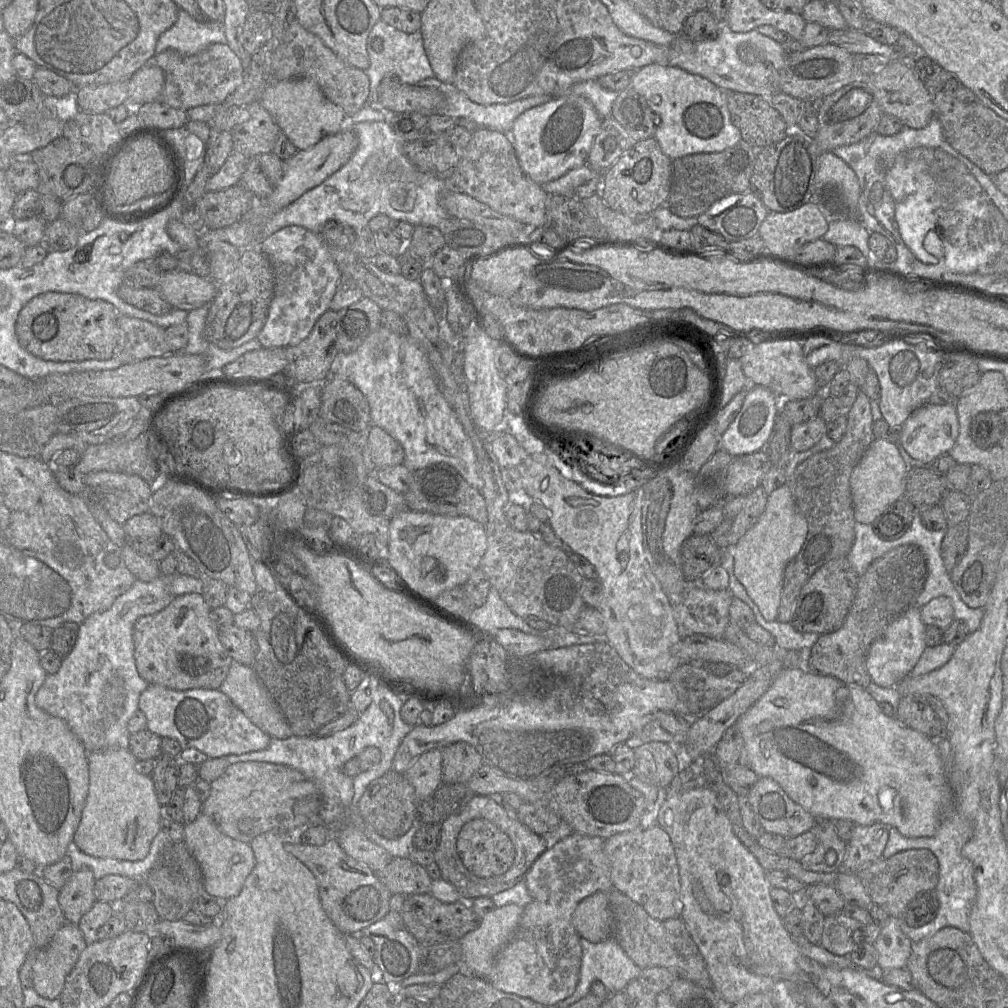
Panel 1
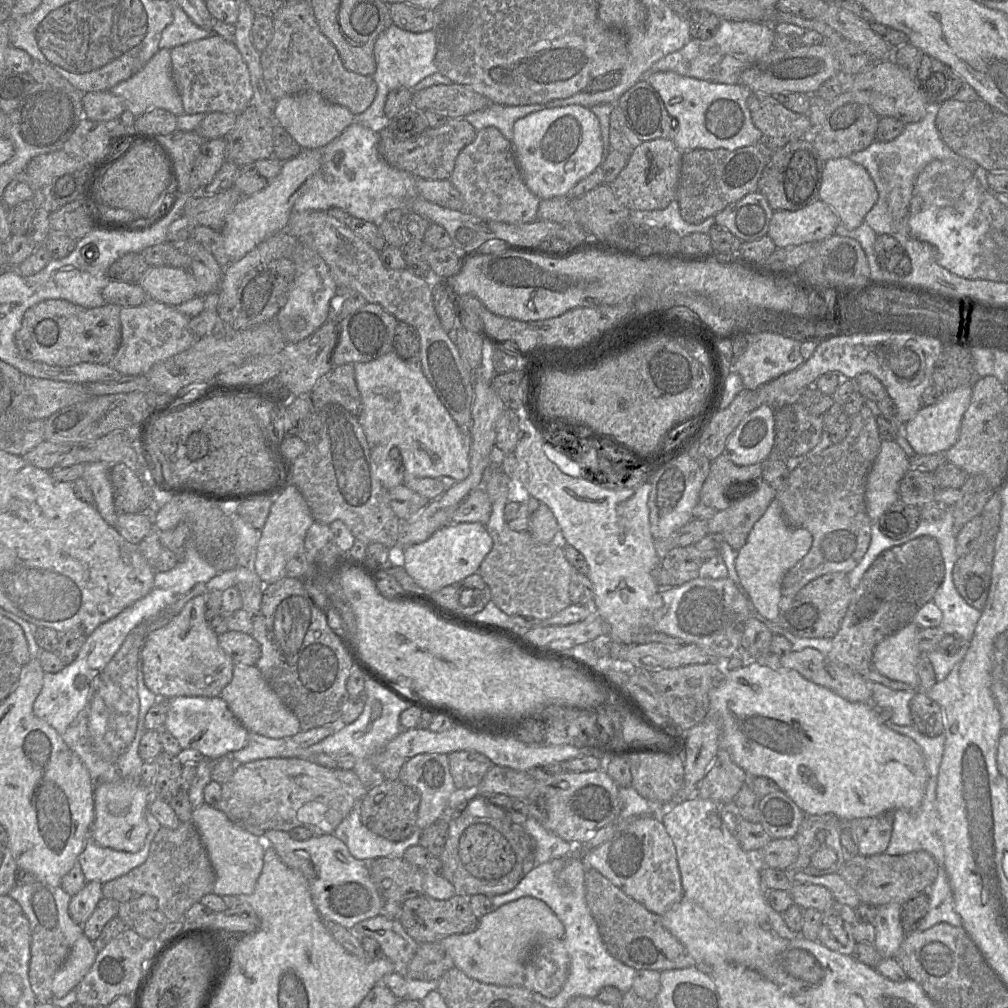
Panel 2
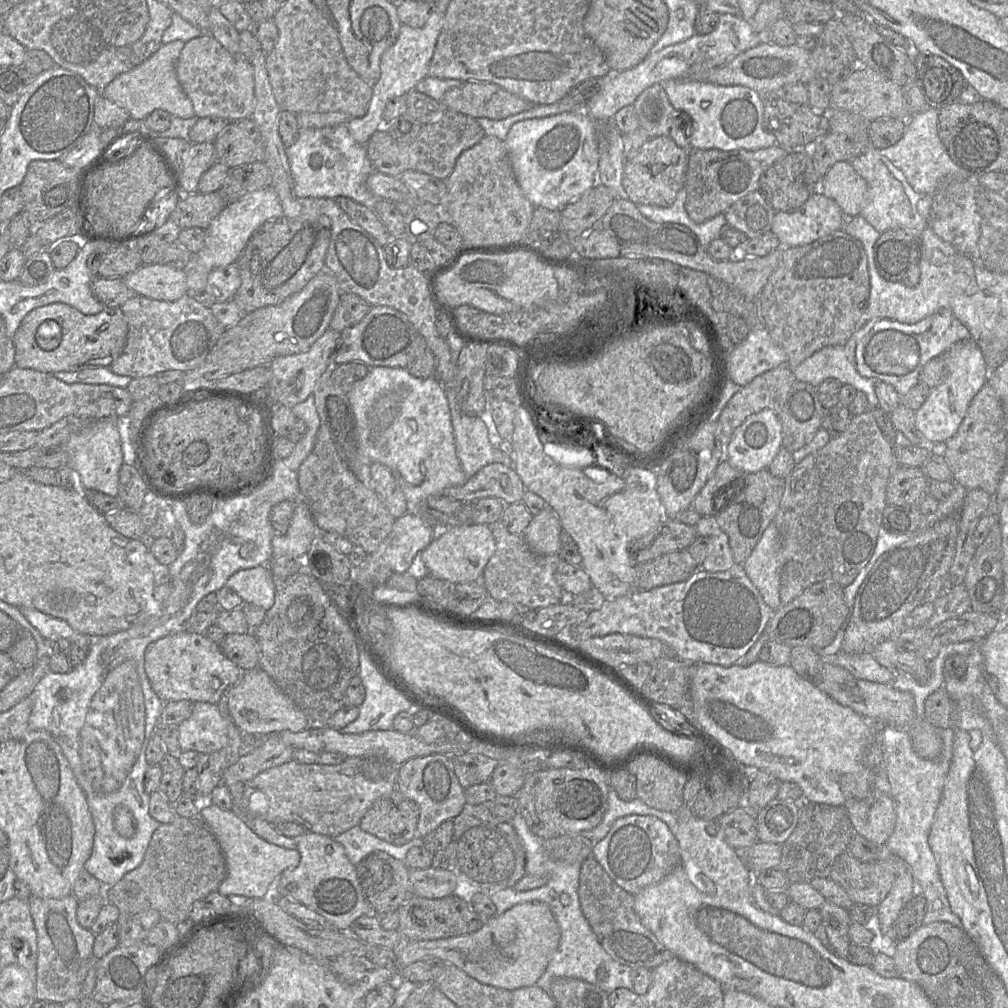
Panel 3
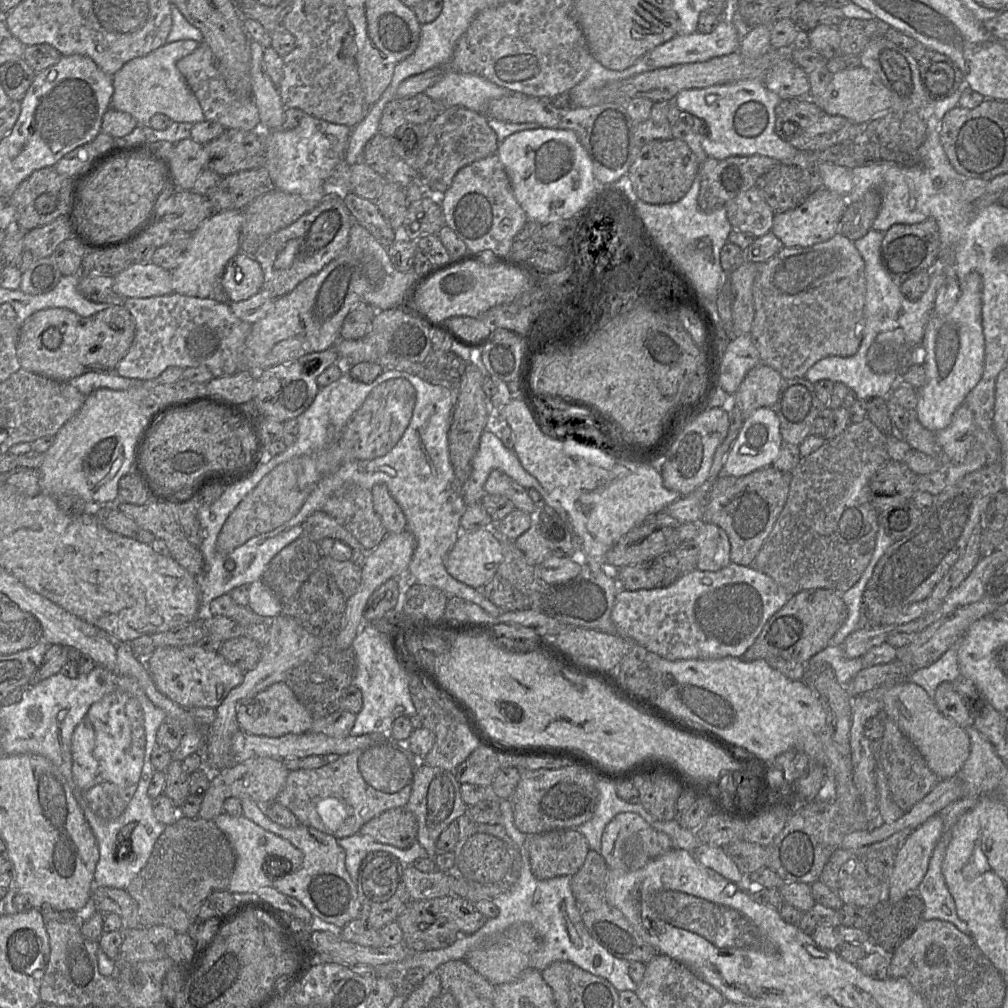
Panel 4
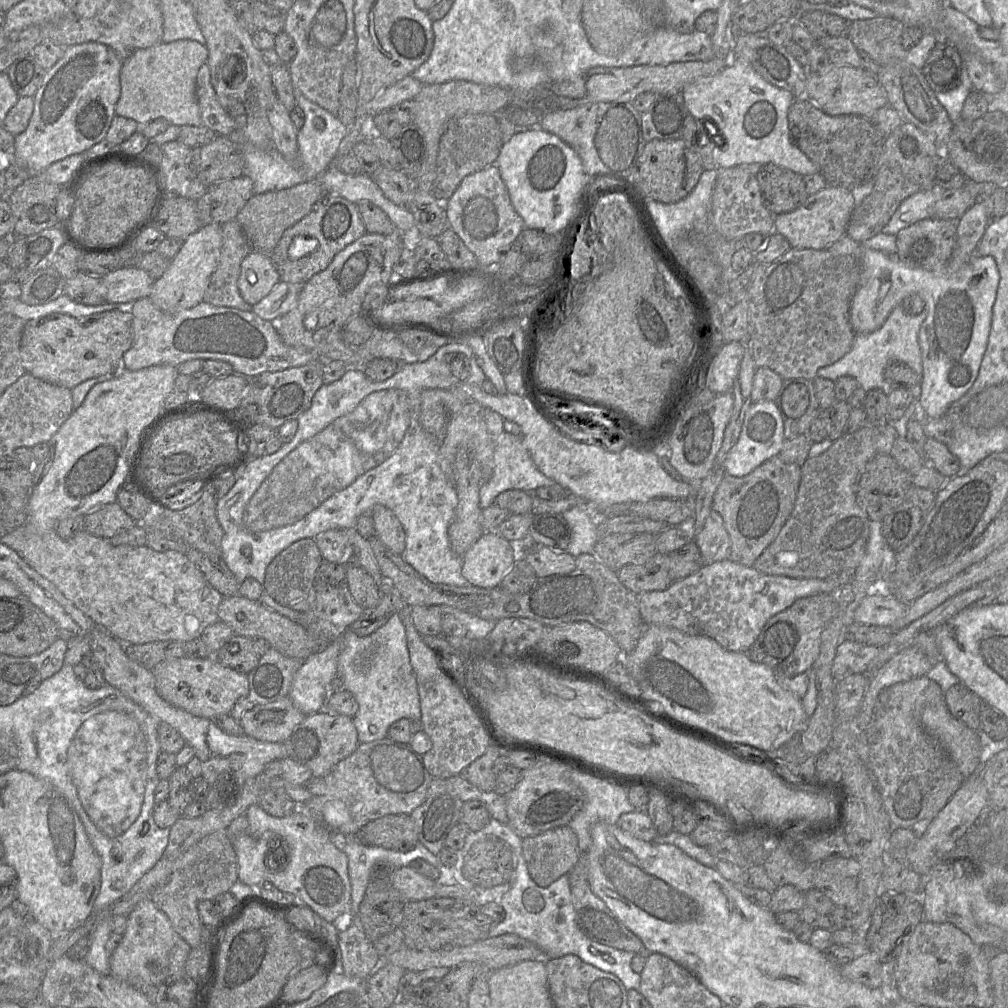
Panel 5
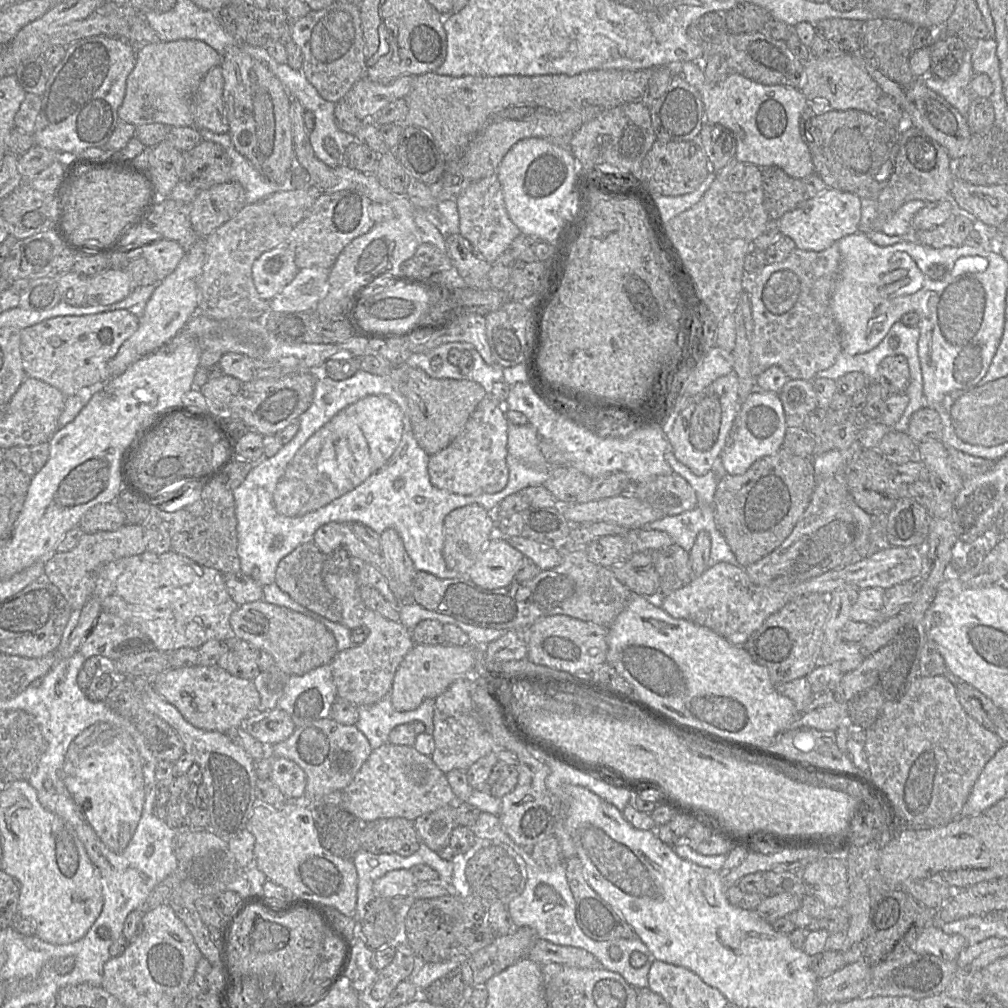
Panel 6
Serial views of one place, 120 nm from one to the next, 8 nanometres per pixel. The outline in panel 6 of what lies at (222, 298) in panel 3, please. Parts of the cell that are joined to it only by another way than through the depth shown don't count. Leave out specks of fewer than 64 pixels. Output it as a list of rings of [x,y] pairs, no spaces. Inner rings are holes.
[[[280,245],[264,252],[252,265],[252,279],[259,296],[272,300],[297,275],[293,251]]]

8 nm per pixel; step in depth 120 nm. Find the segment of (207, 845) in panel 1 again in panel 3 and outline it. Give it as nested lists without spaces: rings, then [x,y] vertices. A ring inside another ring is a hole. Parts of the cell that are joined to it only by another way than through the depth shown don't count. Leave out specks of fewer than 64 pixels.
[[[208,801],[200,805],[198,816],[211,830],[225,856],[227,875],[217,892],[226,897],[231,895],[250,899],[269,897],[282,872],[299,865],[300,854],[297,850],[282,848],[262,839],[232,810],[221,809]]]

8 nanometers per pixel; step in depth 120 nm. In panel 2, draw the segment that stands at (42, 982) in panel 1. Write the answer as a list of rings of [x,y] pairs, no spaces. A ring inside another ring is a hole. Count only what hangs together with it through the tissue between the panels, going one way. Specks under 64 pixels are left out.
[[[83,934],[74,943],[70,954],[55,973],[52,981],[52,993],[56,998],[64,998],[76,988],[91,969],[97,955],[94,941]]]

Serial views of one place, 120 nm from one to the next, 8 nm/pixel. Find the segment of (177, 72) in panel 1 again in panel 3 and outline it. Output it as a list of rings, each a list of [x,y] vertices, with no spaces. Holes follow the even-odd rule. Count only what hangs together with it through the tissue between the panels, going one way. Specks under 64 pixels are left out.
[[[203,33],[185,42],[175,69],[198,118],[213,116],[233,122],[252,117],[255,107],[253,67],[248,59],[230,53],[211,34]]]

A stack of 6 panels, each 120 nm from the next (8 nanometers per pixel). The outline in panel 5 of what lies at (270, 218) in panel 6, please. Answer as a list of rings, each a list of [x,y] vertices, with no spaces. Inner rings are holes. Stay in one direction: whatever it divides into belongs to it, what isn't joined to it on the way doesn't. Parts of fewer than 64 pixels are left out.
[[[235,219],[224,223],[221,228],[220,260],[209,280],[203,302],[249,311],[252,306],[241,297],[238,279],[243,259],[252,252],[251,245]]]

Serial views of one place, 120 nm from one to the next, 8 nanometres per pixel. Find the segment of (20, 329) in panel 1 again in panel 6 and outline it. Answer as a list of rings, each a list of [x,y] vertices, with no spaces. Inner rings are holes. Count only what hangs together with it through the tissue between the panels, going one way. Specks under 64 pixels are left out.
[[[125,309],[107,311],[86,316],[57,316],[21,330],[20,352],[26,375],[36,378],[60,390],[65,396],[76,394],[83,388],[98,387],[108,378],[108,361],[139,326],[136,312]]]

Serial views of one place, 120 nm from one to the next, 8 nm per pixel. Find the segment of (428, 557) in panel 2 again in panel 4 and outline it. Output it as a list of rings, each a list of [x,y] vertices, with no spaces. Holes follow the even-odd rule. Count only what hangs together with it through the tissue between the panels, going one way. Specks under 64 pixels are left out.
[[[491,528],[462,532],[444,559],[447,572],[457,581],[474,589],[482,589],[496,575],[503,560],[502,538]]]

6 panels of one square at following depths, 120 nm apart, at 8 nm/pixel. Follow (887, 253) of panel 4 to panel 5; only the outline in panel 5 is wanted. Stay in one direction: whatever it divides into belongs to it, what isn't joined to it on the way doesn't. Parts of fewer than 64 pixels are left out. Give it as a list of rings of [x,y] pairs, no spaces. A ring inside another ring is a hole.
[[[933,217],[900,230],[895,235],[897,257],[910,268],[944,268],[955,246],[957,221]]]

